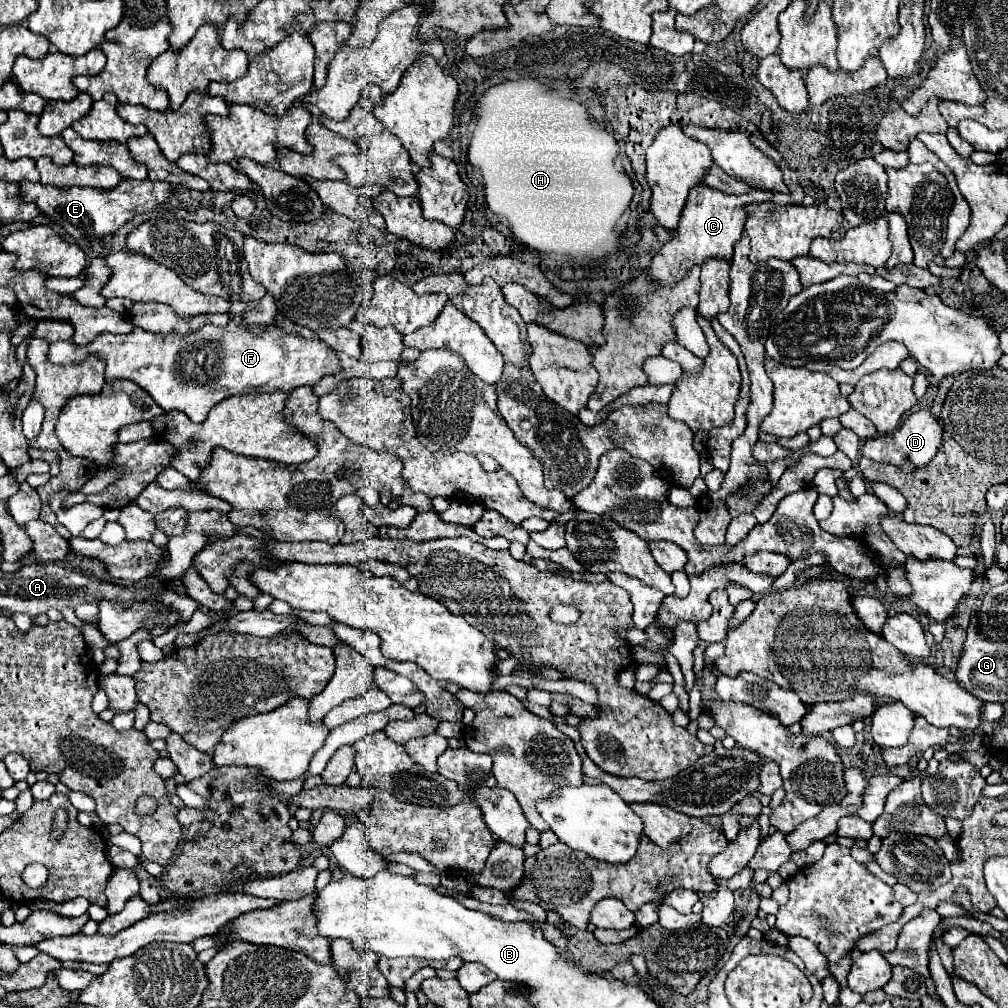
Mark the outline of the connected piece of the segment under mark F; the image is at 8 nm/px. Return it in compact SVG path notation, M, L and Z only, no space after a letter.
M239 317L229 321L225 329L205 325L191 335L155 335L135 327L129 335L103 333L83 347L71 341L49 345L49 363L55 365L79 363L89 355L105 361L109 383L129 379L141 385L163 411L183 411L195 423L205 421L209 409L227 397L273 391L289 393L301 385L315 385L323 375L339 373L339 359L327 343L285 333L275 325L257 337L245 325L239 325Z

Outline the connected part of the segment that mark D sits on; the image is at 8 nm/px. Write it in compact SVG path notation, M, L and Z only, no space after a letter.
M921 409L921 411L915 411L911 417L907 417L907 421L897 431L867 439L867 443L863 445L863 455L879 463L895 465L903 473L915 473L935 457L943 441L941 435L943 435L943 425L935 417L931 417L929 409Z

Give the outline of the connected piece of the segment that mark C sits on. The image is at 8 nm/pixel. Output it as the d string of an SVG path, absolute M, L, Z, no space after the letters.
M697 185L695 189L691 189L675 237L667 245L663 245L661 251L651 259L651 265L647 267L647 281L655 287L673 287L677 281L681 281L681 277L685 277L685 273L689 273L689 269L693 269L695 265L703 265L705 259L723 259L731 263L733 245L737 243L737 239L741 239L745 225L743 207L761 199L771 201L773 193L765 189L751 189L745 195L725 195L707 185Z

